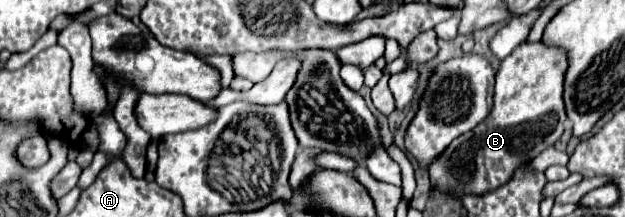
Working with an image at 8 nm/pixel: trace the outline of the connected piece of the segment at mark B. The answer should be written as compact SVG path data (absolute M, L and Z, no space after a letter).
M523 41L507 59L501 61L501 67L497 71L495 81L495 105L489 113L489 117L477 125L471 133L465 133L457 137L443 157L431 165L431 181L439 185L443 191L455 191L455 193L487 193L509 181L513 175L513 169L535 159L543 149L555 145L555 141L563 135L563 123L567 119L565 115L565 103L563 103L563 81L567 71L567 51L561 47L545 45L543 41L531 43Z

